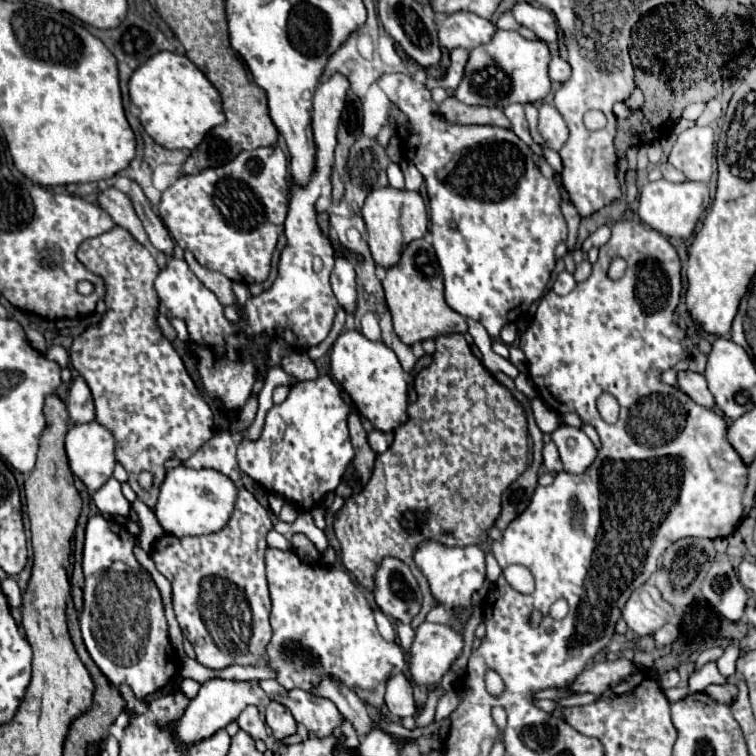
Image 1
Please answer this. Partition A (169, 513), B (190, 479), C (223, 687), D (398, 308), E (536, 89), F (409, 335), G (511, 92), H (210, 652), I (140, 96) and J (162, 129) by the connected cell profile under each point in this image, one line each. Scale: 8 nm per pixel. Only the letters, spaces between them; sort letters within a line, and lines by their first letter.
A B
C
D F
E G
H
I J

